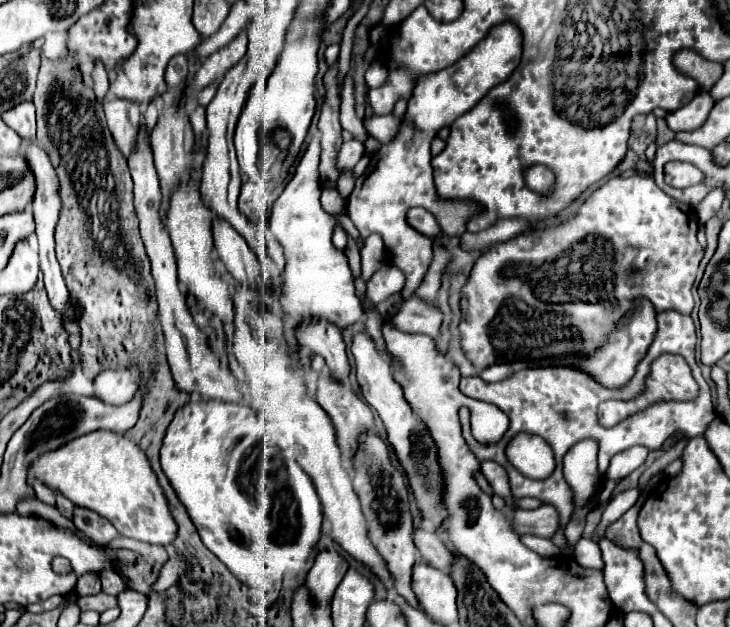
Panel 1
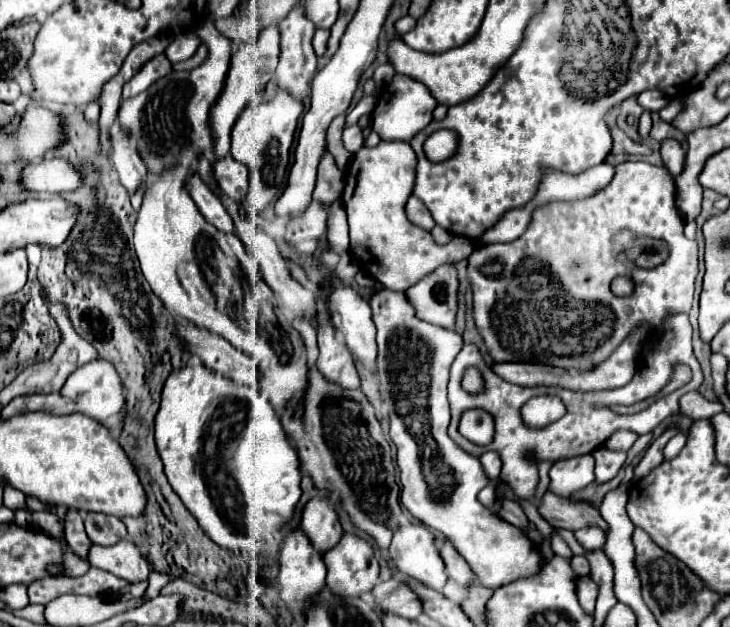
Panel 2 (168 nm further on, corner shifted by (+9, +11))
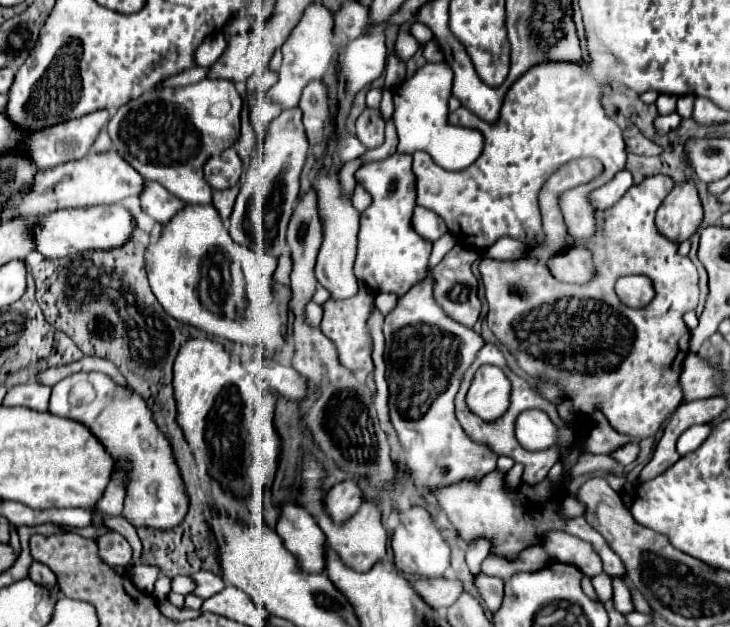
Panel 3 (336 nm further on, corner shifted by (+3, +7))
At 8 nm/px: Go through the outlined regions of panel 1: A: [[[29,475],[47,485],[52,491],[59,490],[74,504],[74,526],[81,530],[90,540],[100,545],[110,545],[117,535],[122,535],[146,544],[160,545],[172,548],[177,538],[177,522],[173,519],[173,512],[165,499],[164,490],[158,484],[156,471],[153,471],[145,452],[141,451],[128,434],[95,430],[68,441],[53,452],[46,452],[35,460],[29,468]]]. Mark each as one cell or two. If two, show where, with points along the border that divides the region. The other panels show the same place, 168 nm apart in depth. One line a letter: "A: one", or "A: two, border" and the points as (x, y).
A: two, border (74, 505), (87, 507), (99, 513), (115, 527), (117, 534)

